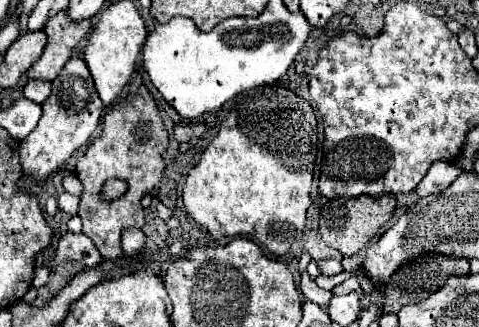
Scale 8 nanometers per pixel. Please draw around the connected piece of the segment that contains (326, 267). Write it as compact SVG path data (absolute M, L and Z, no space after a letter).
M322 260L322 262L318 262L318 268L320 268L320 272L324 274L324 276L332 276L332 274L340 274L344 268L342 268L342 264L338 262L338 260Z

